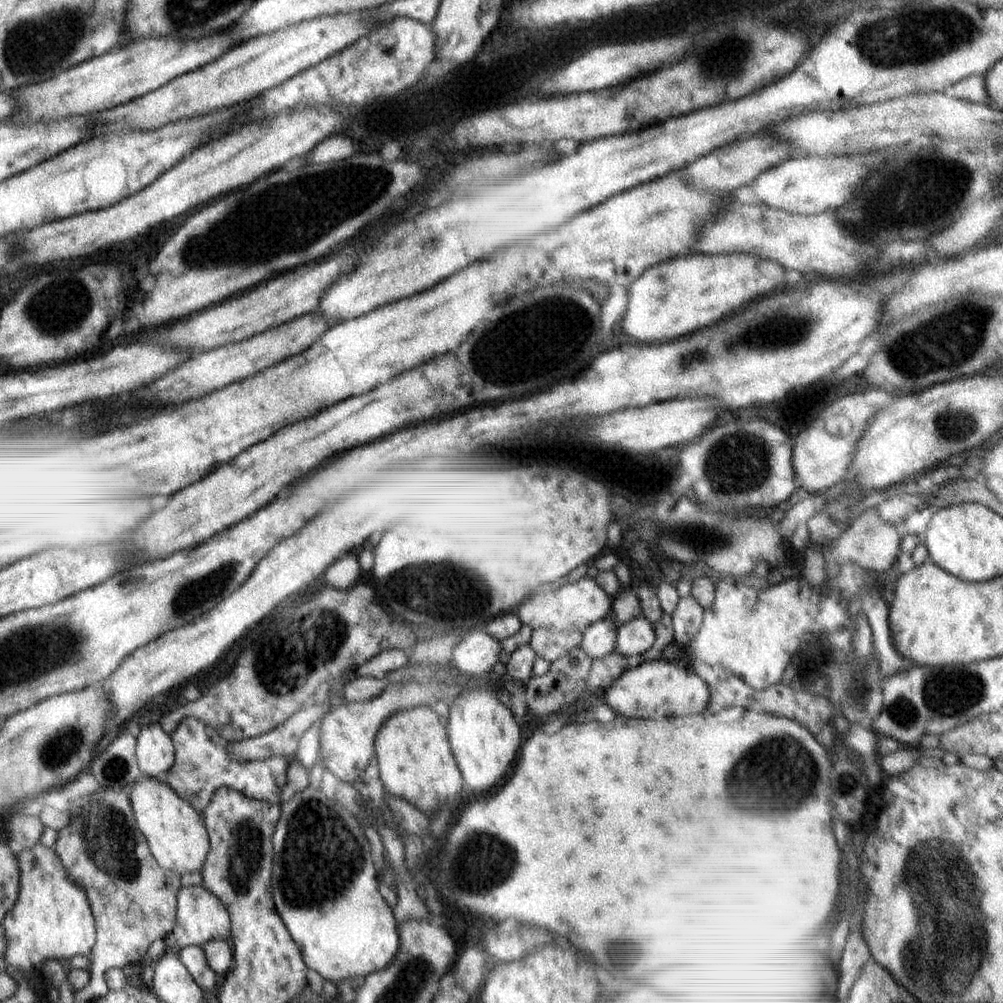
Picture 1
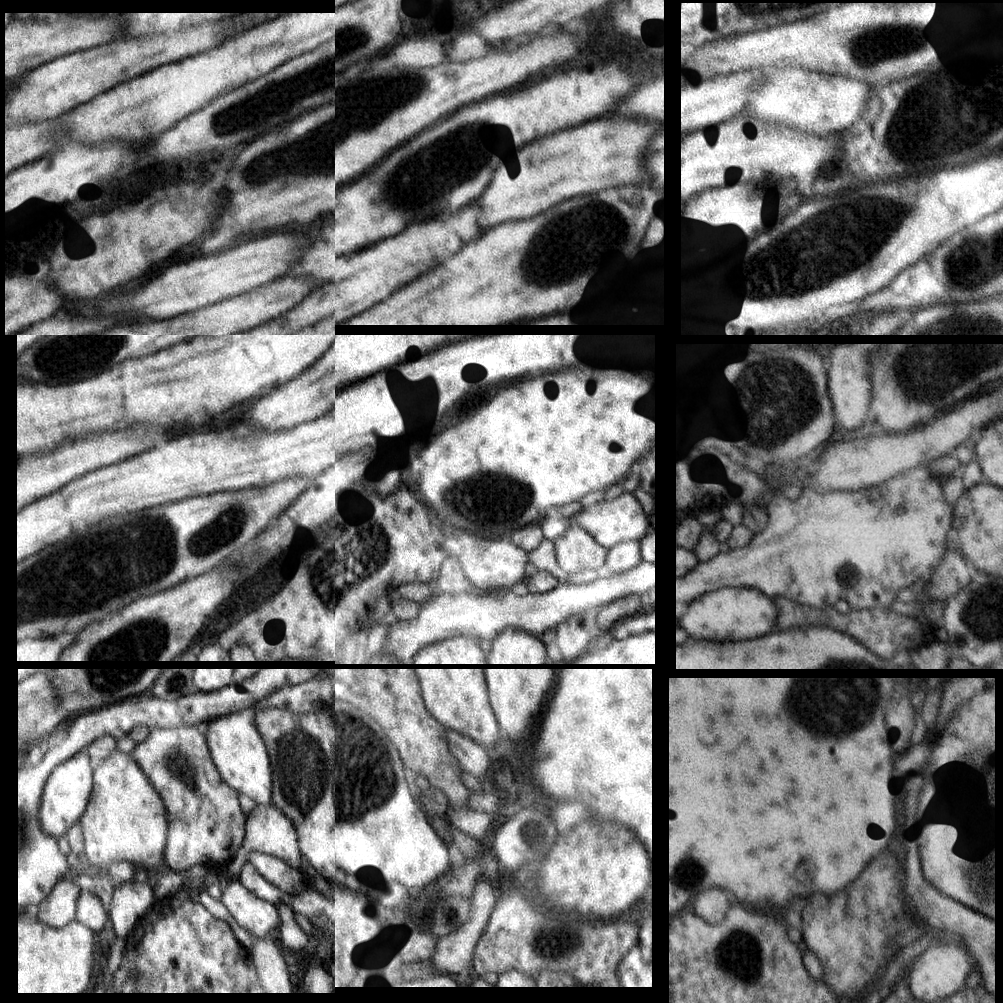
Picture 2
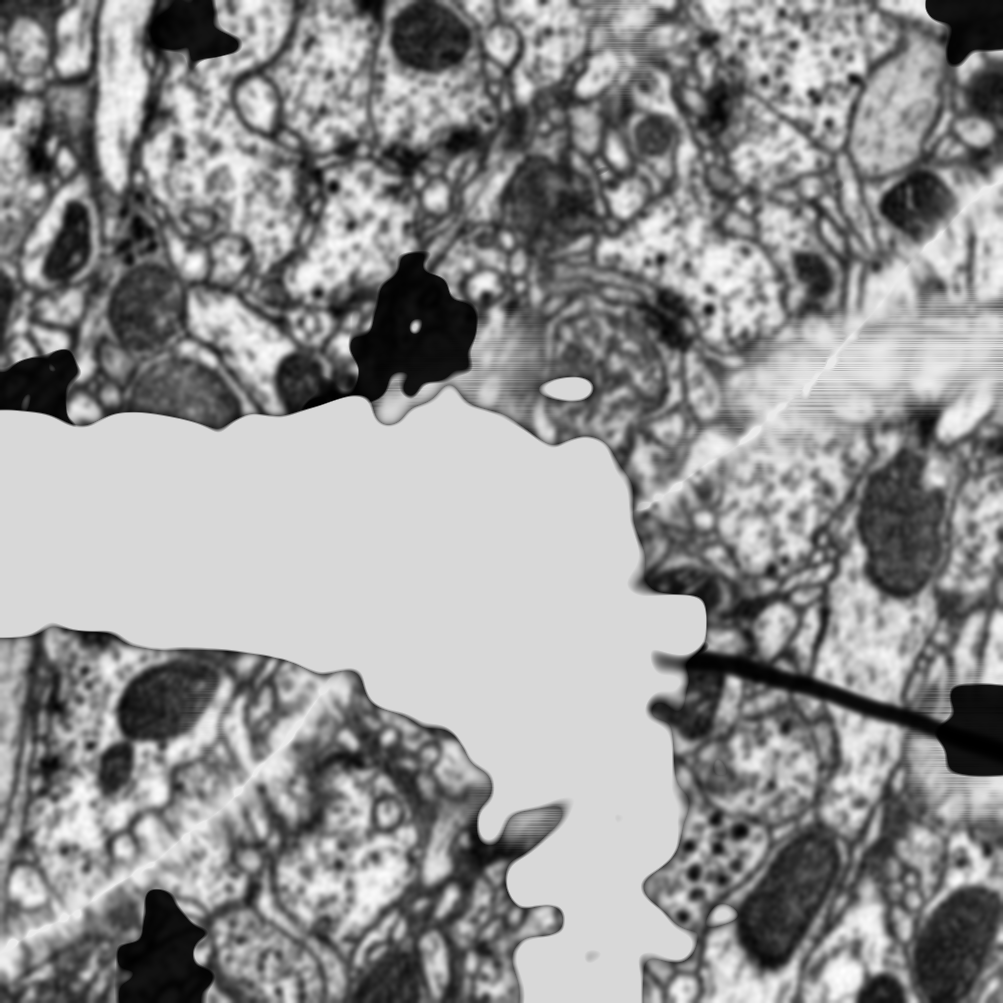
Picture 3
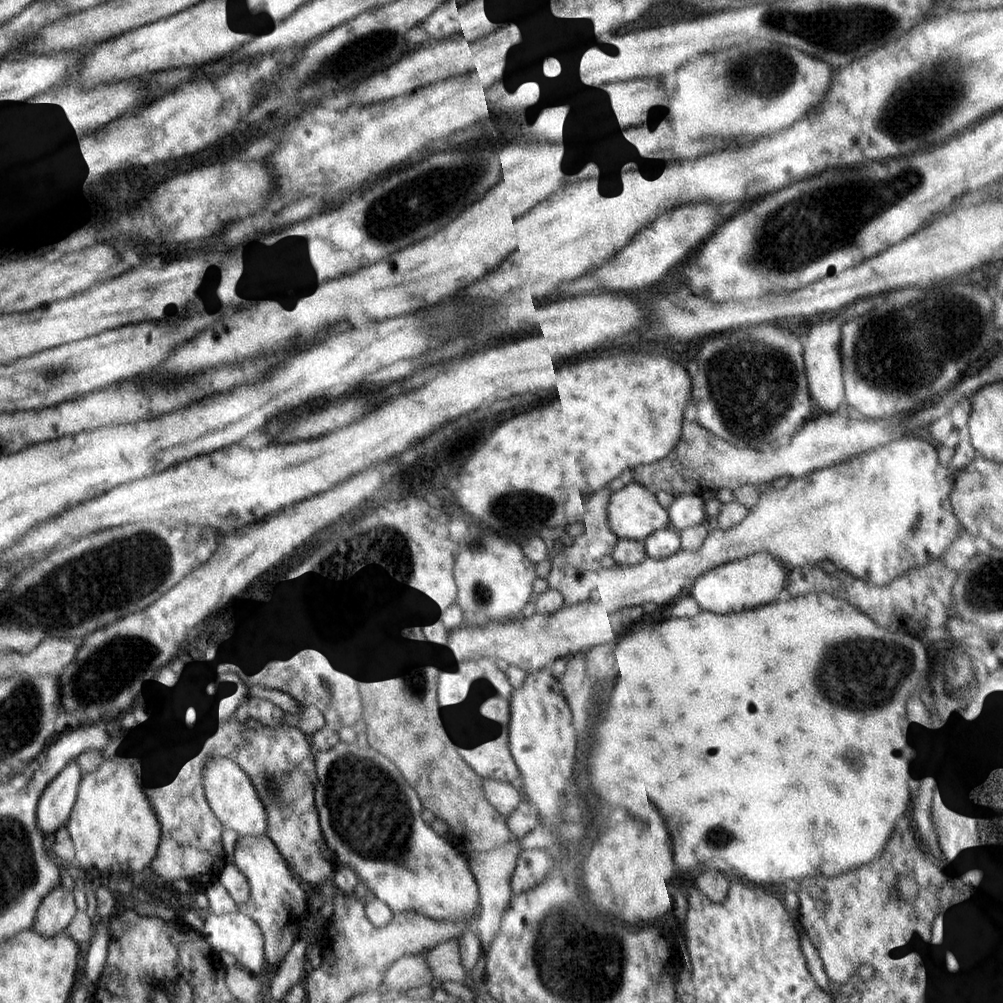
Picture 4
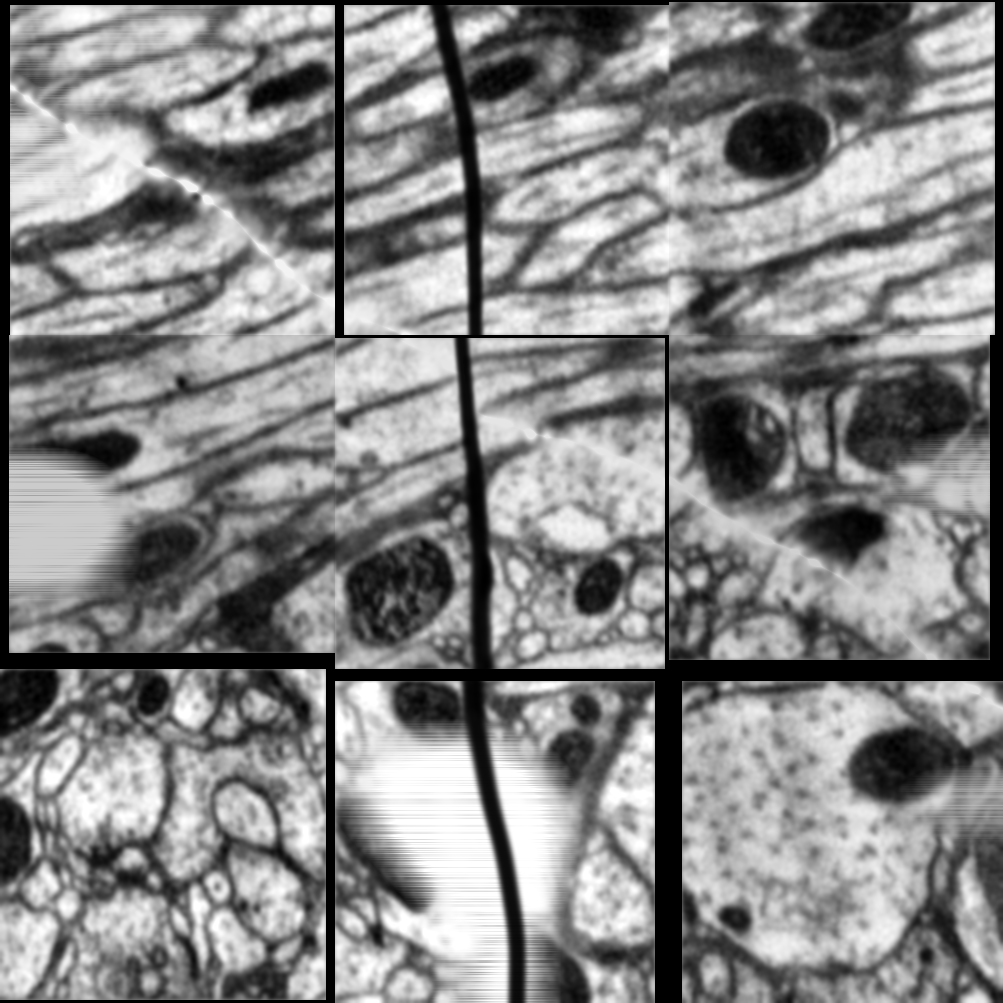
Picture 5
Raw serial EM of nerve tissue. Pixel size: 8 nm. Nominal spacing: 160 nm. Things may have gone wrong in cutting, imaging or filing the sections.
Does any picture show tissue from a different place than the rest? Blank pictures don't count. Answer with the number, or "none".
3

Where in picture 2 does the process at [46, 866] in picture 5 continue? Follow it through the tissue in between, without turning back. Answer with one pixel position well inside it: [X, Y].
[61, 909]

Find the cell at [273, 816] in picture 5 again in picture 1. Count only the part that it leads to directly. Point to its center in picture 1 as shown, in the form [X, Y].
[177, 838]

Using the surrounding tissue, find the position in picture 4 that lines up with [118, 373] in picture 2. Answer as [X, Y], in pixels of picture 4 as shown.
[105, 395]

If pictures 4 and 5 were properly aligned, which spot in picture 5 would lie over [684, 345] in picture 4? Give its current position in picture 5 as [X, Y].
[682, 396]

